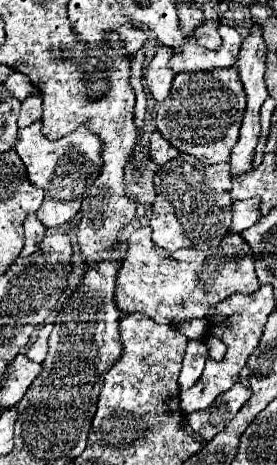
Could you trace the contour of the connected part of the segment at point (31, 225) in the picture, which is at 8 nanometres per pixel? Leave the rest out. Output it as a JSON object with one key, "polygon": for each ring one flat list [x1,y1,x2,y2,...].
{"polygon":[[35,214,27,216,27,220,25,220,25,248,21,250,21,256,37,252,37,244,41,244,45,232,47,232,47,226,41,224,41,220,37,220]]}

